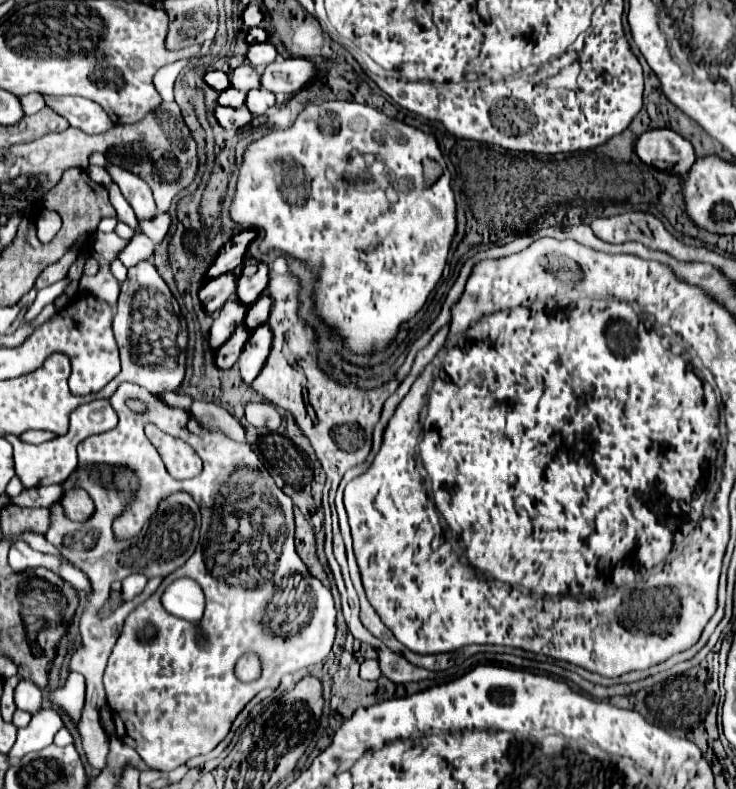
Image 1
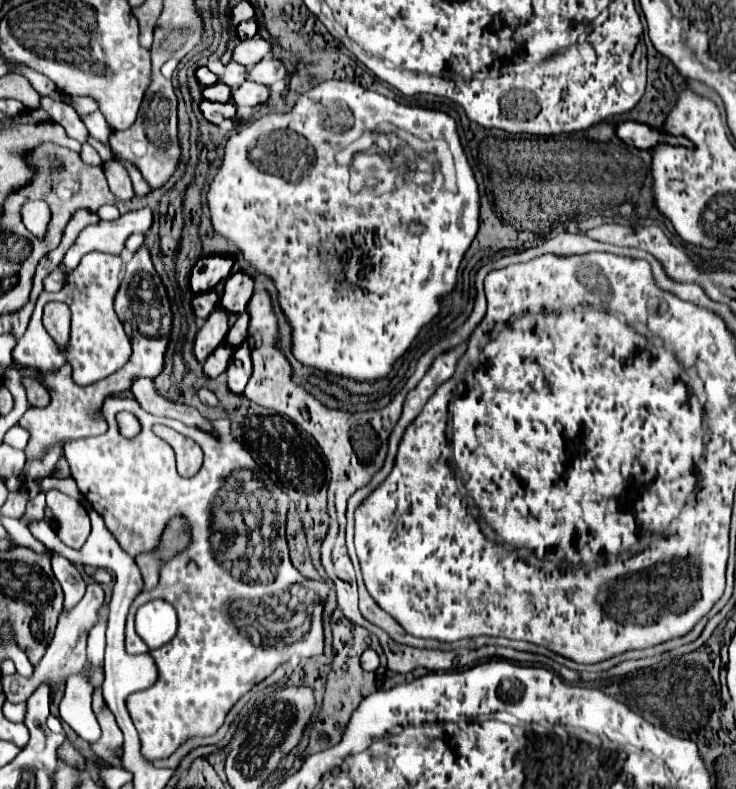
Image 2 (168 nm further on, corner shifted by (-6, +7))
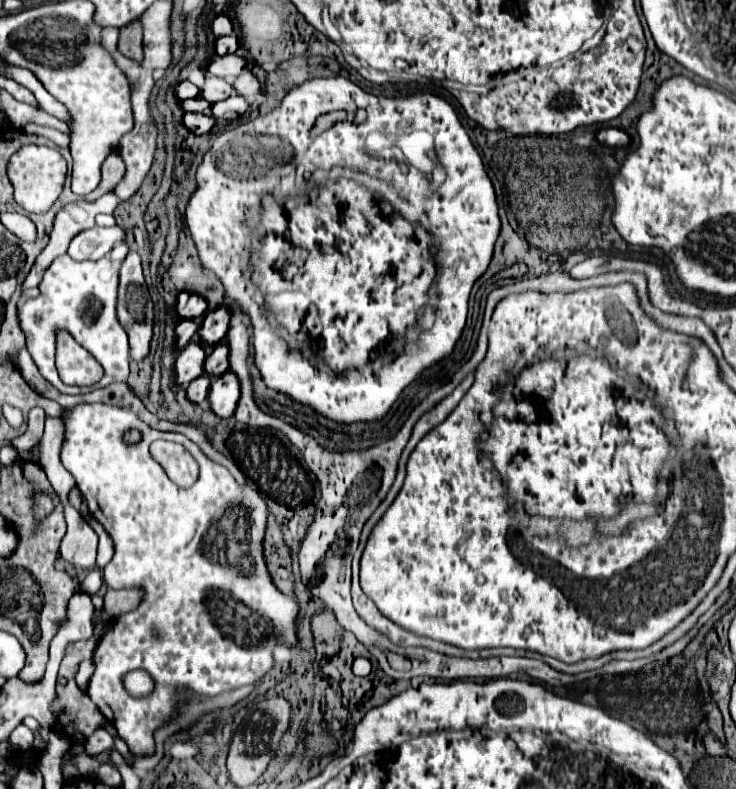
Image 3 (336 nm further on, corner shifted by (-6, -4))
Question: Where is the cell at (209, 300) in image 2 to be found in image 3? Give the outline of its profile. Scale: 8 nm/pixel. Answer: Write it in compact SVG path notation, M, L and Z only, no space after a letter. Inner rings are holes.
M179 320L177 322L177 328L175 328L175 334L177 334L177 348L181 350L183 346L189 344L189 340L197 334L199 330L199 324L195 320Z

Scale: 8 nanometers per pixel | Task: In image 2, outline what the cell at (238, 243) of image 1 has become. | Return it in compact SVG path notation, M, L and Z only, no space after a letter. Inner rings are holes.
M209 255L203 257L195 263L191 275L189 275L189 287L191 291L197 293L205 293L211 291L213 287L219 285L219 281L227 279L229 271L233 267L233 259L231 257L219 257L219 255Z

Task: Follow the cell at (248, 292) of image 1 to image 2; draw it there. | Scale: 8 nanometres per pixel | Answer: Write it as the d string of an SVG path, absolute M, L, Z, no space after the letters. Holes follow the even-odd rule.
M235 273L227 277L223 285L219 307L223 307L231 315L239 315L241 311L245 311L251 295L253 295L253 279L245 273Z

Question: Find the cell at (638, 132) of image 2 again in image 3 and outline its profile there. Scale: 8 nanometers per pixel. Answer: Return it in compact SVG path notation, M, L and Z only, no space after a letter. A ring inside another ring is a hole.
M605 128L605 130L599 130L597 132L597 140L605 146L611 146L611 148L619 148L619 146L627 146L631 144L631 136L619 128Z

